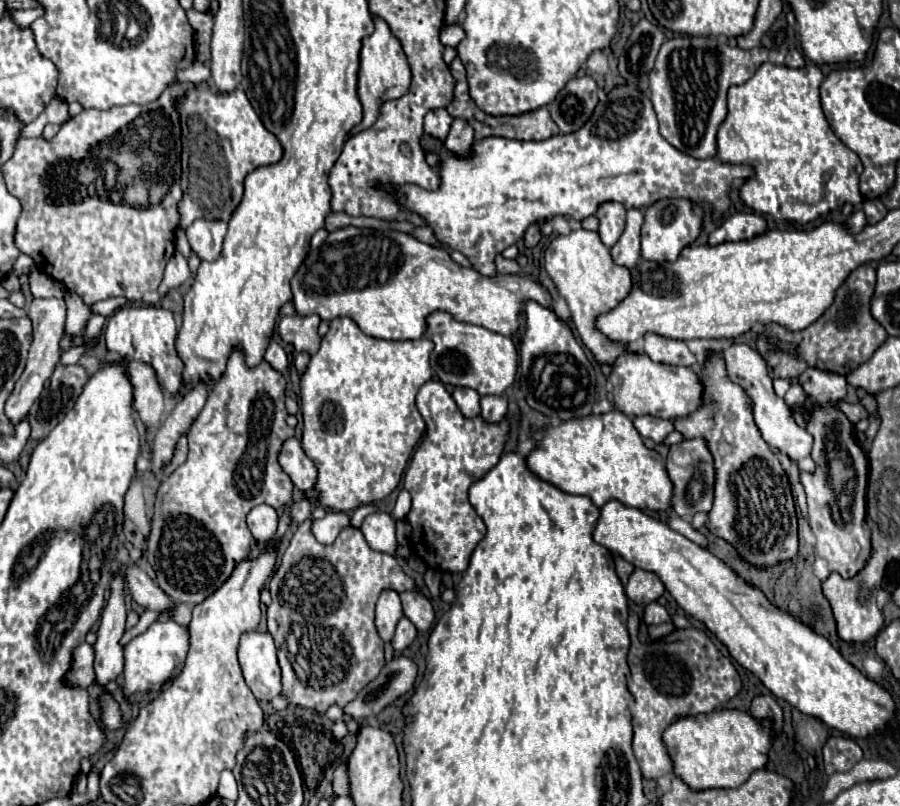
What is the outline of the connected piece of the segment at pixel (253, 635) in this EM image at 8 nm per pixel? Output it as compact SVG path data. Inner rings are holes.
M248 632L240 638L238 662L248 688L258 702L270 702L282 692L276 646L268 632Z

